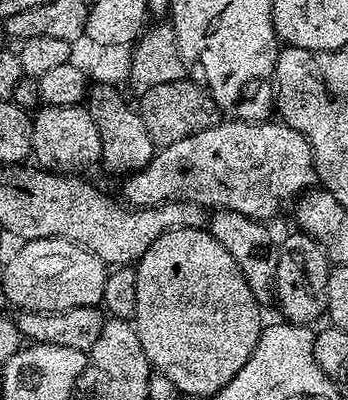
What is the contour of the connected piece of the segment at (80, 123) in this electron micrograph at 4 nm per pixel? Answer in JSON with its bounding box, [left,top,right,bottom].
[30,106,102,174]

